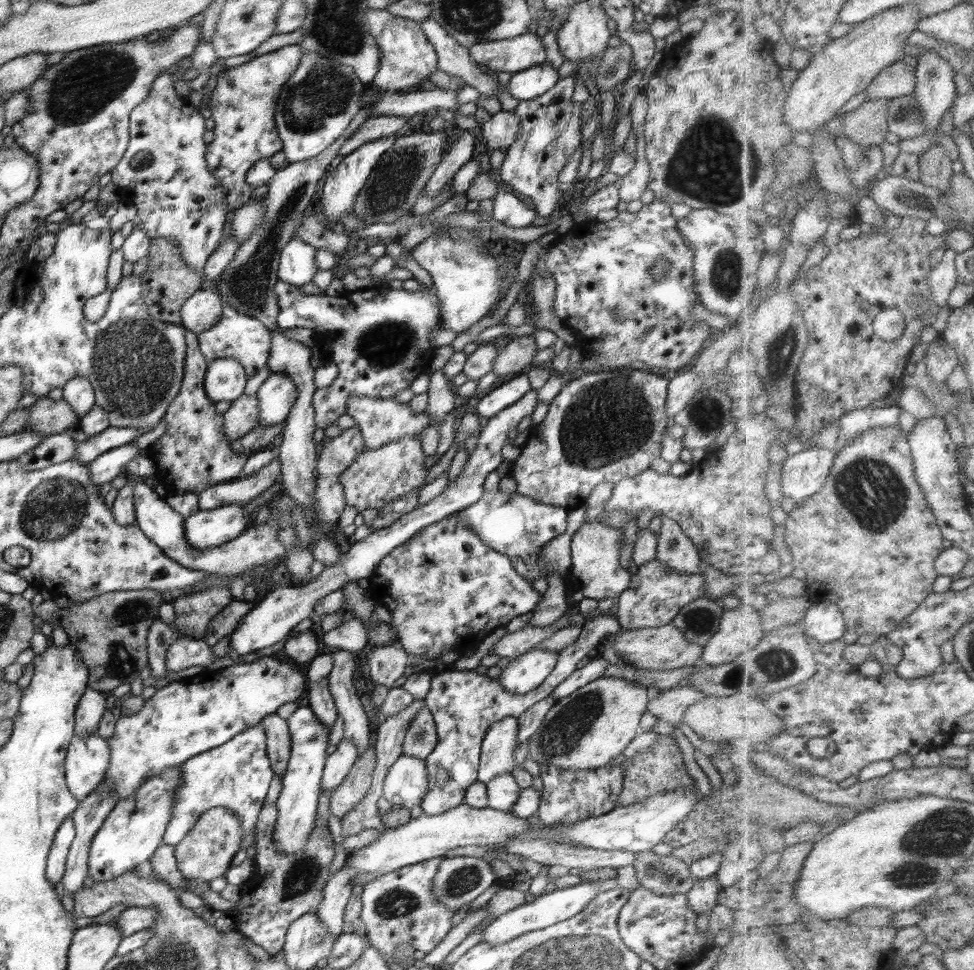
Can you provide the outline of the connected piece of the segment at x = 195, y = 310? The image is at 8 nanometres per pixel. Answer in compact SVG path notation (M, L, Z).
M211 285L201 288L182 306L182 327L198 336L218 325L225 306Z

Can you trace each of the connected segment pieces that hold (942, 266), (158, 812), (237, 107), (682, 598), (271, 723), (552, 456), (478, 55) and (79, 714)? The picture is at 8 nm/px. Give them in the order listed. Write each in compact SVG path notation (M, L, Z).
M946 249L943 261L934 267L930 275L932 294L940 307L949 307L952 292L958 287L958 266L956 264L958 255L957 250Z
M166 767L160 774L152 776L134 792L134 796L117 802L106 817L94 835L89 850L89 875L96 883L108 882L151 860L154 851L163 843L164 832L170 823L174 790L180 785L180 768Z
M293 44L254 57L235 68L225 68L217 76L218 83L209 101L215 135L212 142L207 144L205 157L210 170L227 192L225 203L232 212L252 200L250 196L254 188L246 182L250 167L258 160L269 159L282 148L282 141L276 132L274 113L283 86L298 68L302 55L301 46Z
M657 559L639 567L638 571L631 575L629 592L623 597L623 605L618 607L615 616L621 625L621 631L670 624L685 604L707 596L705 584L706 579L702 573L681 574Z
M273 712L267 714L261 723L266 733L266 753L272 765L272 773L282 777L291 752L291 736L287 720Z
M619 368L612 370L588 370L584 369L580 373L575 374L573 380L564 382L561 391L557 396L551 400L548 405L548 416L542 420L541 424L531 428L531 434L521 446L519 456L513 460L511 471L508 476L516 480L516 492L530 497L532 500L540 504L551 504L558 507L564 507L569 510L578 508L585 504L588 495L600 484L601 482L612 482L616 484L624 478L634 478L642 472L646 472L652 467L652 462L661 459L661 442L663 436L667 433L669 418L666 416L666 399L667 388L669 385L669 378L658 376L655 373L644 372L643 369Z
M527 32L506 40L477 42L468 47L470 56L483 69L512 74L541 65L546 60L546 47L536 33Z
M87 687L76 705L75 735L94 734L109 704L110 700L103 693Z

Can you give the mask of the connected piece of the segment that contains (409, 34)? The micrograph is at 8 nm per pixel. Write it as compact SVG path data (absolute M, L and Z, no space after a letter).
M363 8L365 26L374 35L381 54L378 73L371 85L378 90L408 91L410 87L429 80L429 76L438 71L435 48L427 39L420 22L408 20L390 14L386 9Z

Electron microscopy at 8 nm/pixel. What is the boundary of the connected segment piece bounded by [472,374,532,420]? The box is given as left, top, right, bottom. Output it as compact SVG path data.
M516 374L493 386L492 390L478 402L477 408L472 411L484 420L490 419L496 416L498 412L510 408L530 389L532 389L532 385L528 376L526 374Z

